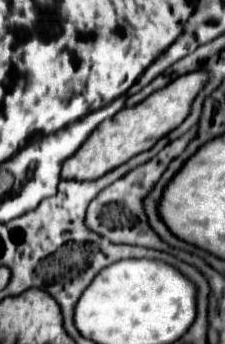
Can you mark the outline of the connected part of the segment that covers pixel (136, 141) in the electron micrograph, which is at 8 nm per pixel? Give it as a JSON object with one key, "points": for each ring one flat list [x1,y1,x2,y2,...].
{"points":[[203,71,181,75,175,81,171,81,167,87,149,95,145,101,133,107,121,109,119,113,115,113,113,119,105,119,101,125,95,127,95,131,87,137,87,141,79,147,79,151,63,161,61,179,93,181,93,179,103,177,111,169,119,167,133,155,151,149,155,141,165,137,171,129,175,129,189,115,191,101,195,99,195,95,201,91,205,83,207,83,207,75]]}

